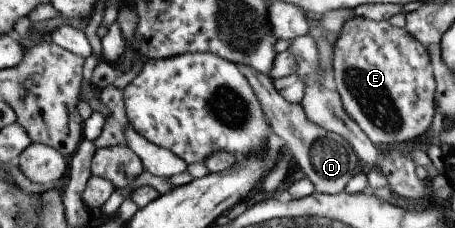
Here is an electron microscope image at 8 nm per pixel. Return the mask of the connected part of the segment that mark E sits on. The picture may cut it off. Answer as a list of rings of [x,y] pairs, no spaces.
[[[356,16],[344,24],[338,42],[333,47],[332,70],[337,90],[342,96],[341,101],[349,116],[375,145],[387,148],[412,144],[417,142],[417,137],[427,133],[438,107],[438,84],[431,53],[427,53],[425,45],[415,40],[405,28],[393,27],[389,20],[377,22]]]

